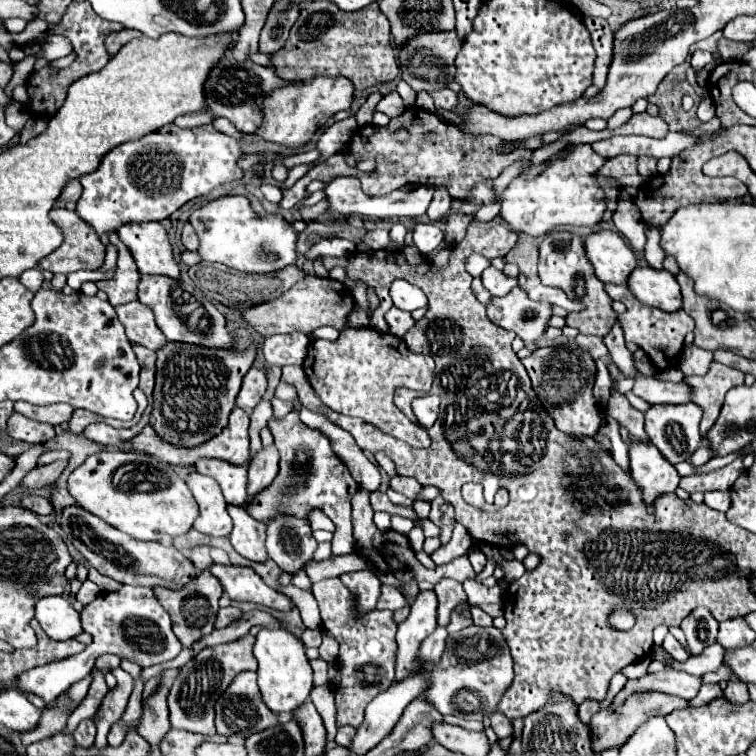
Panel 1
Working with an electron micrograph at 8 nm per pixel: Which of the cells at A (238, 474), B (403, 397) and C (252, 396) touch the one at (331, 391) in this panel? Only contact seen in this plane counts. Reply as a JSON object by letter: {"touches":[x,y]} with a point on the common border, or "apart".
{"A":"apart","B":{"touches":[394,401]},"C":"apart"}

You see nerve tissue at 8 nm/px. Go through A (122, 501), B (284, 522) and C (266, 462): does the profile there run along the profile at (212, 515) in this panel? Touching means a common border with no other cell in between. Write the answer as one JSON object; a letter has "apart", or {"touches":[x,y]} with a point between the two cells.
{"A":{"touches":[194,500]},"B":"apart","C":"apart"}

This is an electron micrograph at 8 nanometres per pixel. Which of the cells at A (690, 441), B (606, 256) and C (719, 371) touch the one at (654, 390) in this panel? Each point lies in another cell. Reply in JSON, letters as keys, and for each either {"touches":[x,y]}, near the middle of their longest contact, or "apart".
{"A":{"touches":[669,403]},"B":"apart","C":{"touches":[689,389]}}

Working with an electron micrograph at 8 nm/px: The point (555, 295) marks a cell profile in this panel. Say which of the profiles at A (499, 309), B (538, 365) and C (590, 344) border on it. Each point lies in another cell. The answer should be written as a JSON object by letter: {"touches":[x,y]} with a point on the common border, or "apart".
{"A":{"touches":[537,300]},"B":"apart","C":"apart"}

